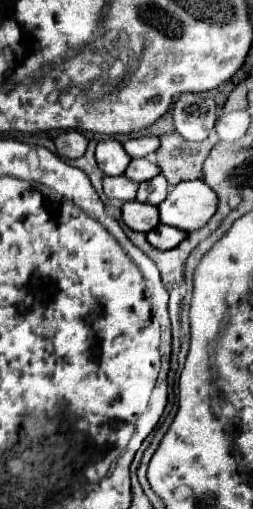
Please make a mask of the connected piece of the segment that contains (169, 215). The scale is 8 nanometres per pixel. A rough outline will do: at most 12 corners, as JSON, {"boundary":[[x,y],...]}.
{"boundary":[[203,180],[179,182],[159,204],[161,222],[193,232],[217,210]]}

